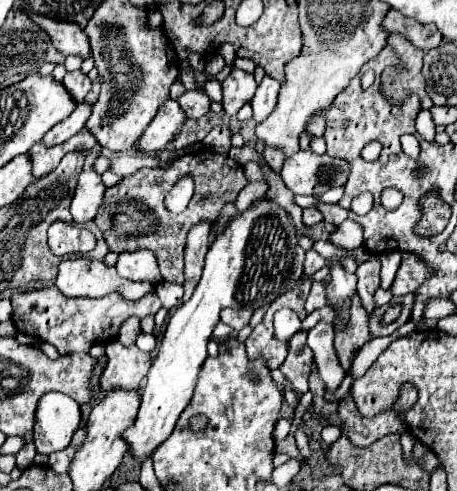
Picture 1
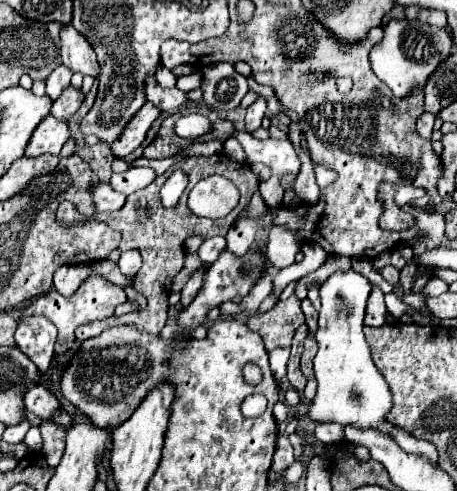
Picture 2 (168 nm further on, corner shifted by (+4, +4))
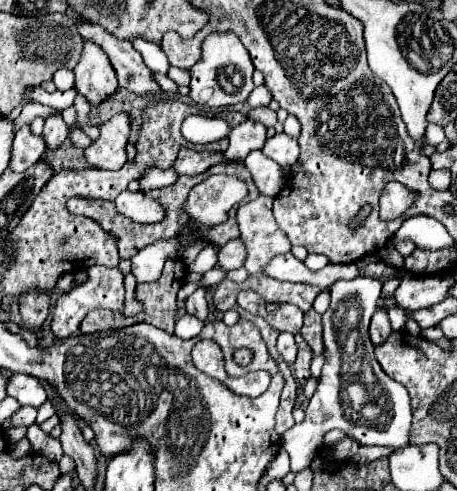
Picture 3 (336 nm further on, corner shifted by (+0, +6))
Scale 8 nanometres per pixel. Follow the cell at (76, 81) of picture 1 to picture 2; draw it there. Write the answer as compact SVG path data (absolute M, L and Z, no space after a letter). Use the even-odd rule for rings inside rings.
M68 87L68 89L52 103L50 115L54 115L54 117L60 119L60 121L68 121L68 119L78 111L80 103L82 103L82 93L76 91L76 89L72 89L72 87Z

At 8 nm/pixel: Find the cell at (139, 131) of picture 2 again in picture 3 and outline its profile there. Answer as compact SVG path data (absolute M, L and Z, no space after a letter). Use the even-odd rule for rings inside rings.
M118 113L100 125L100 139L86 147L86 159L98 169L120 169L126 163L126 145L130 139L130 113Z

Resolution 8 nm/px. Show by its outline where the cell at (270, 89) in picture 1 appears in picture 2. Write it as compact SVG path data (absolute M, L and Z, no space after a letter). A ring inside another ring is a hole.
M260 97L260 99L258 99L254 105L250 105L248 111L246 111L246 119L244 119L246 131L248 131L248 133L256 131L256 129L260 127L260 123L262 123L264 115L266 115L266 101Z

